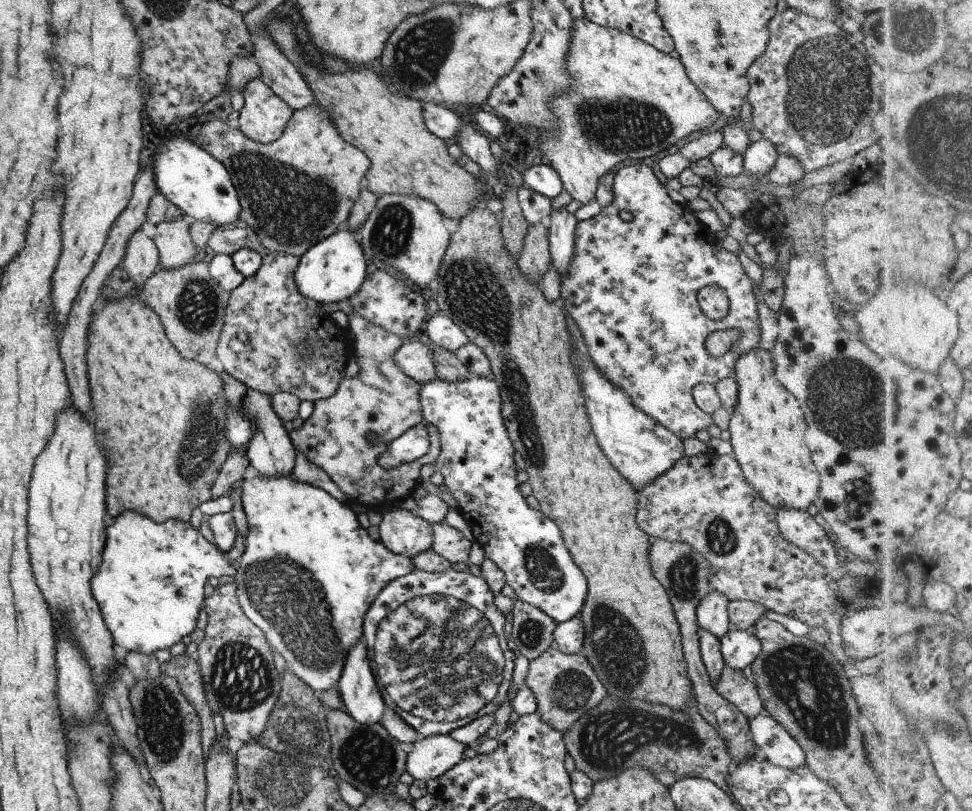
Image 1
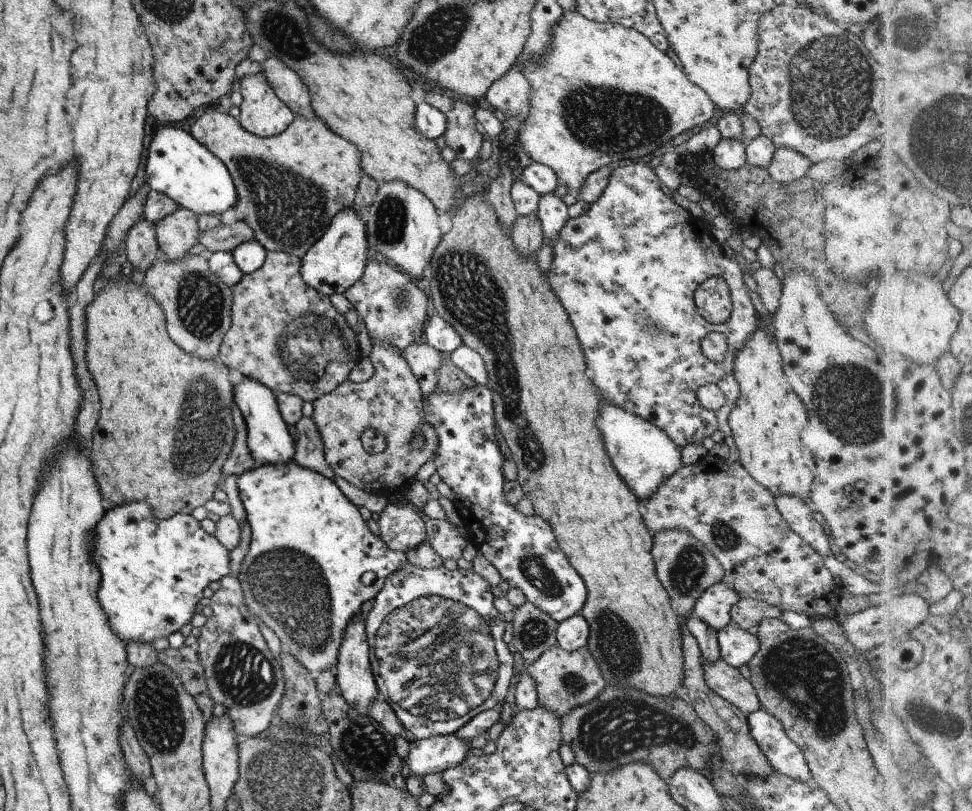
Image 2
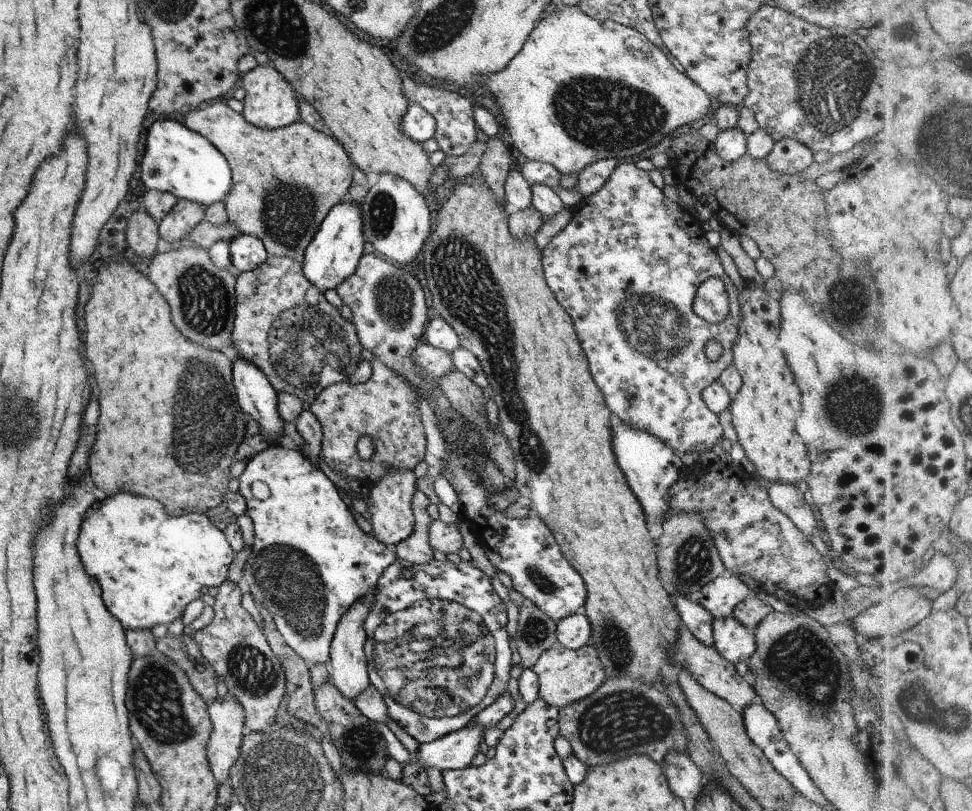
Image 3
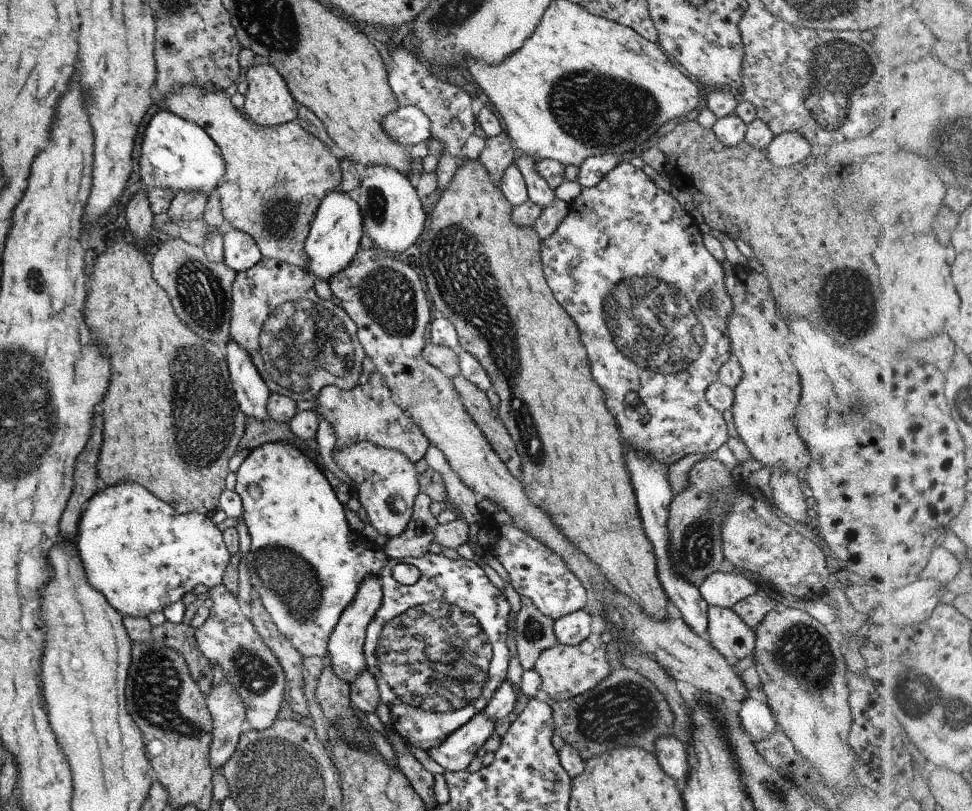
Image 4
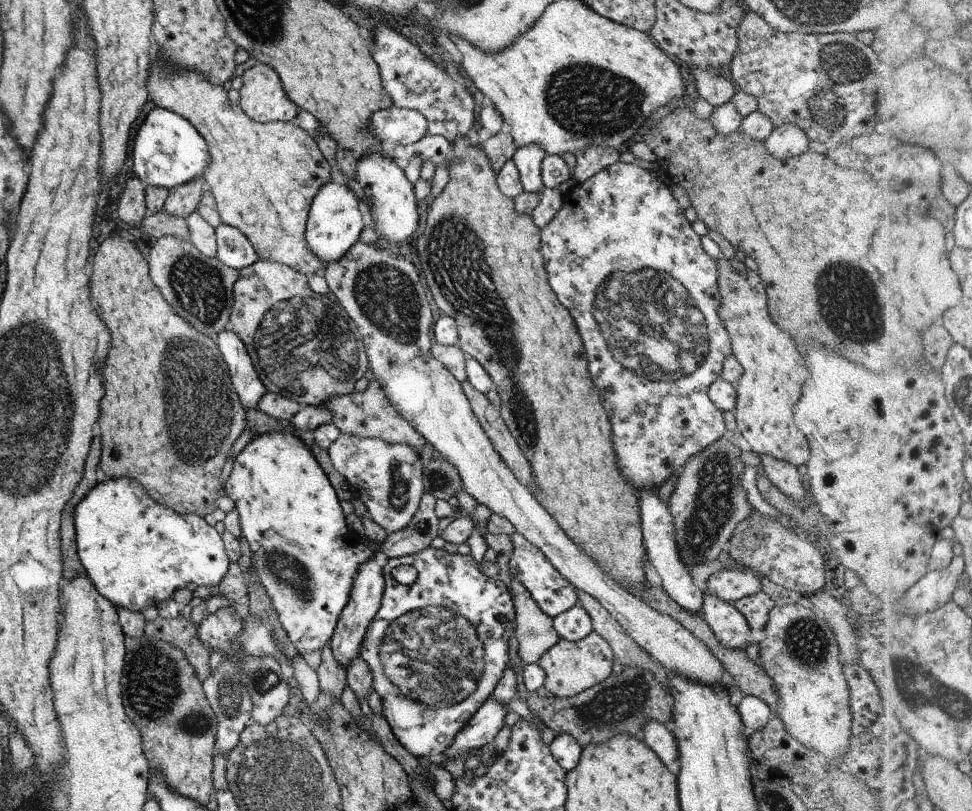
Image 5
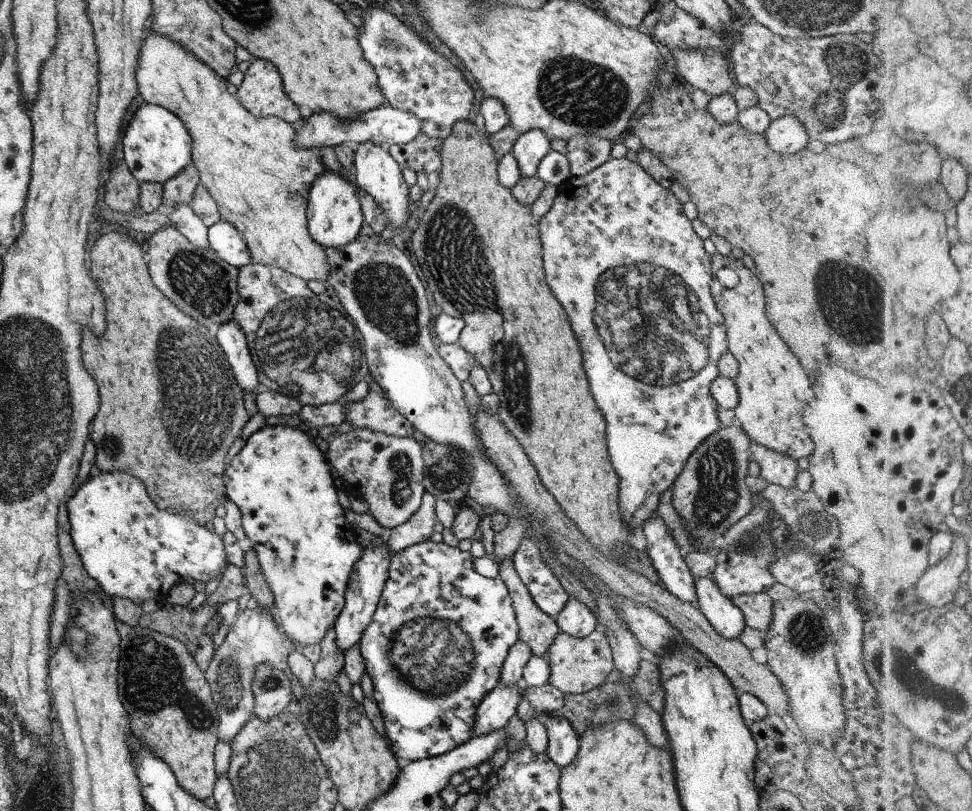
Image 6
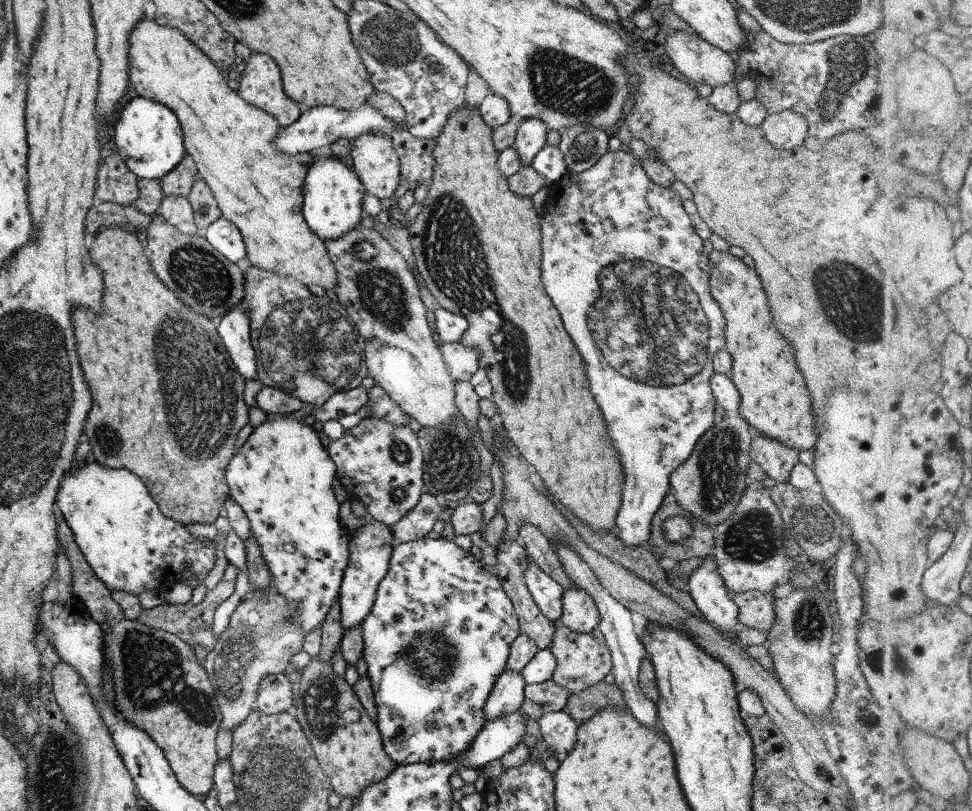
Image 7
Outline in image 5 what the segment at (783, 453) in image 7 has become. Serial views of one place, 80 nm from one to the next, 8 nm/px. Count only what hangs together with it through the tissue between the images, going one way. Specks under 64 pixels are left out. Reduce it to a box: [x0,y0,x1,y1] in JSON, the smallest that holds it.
[759,455,807,501]

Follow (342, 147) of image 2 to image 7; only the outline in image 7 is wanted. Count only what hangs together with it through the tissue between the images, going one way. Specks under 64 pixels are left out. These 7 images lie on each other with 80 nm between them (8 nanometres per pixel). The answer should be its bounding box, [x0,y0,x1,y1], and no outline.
[129,16,335,289]

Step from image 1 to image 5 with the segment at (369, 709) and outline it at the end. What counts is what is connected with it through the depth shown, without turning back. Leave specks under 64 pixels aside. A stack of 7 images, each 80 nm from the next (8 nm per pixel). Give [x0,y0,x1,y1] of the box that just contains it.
[329,556,384,668]

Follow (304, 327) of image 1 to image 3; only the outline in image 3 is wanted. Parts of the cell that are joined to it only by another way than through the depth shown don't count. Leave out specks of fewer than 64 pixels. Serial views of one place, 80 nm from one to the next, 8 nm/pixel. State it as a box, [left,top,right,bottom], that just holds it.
[230,255,348,404]

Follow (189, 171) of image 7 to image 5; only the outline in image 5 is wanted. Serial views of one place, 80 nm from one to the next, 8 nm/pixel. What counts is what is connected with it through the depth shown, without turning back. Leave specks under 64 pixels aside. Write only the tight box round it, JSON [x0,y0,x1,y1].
[163,177,205,218]

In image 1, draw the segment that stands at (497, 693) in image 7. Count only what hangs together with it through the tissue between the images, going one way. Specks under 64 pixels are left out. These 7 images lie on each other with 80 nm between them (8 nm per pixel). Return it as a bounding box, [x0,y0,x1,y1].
[404,735,464,783]

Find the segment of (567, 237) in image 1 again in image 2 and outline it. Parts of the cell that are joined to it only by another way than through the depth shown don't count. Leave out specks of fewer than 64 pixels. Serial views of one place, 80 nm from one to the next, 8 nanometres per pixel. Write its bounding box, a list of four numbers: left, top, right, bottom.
[537,194,569,248]

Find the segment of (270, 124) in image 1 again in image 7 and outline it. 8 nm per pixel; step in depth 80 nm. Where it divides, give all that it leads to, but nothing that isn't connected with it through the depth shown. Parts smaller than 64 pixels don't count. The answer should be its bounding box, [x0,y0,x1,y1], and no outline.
[237,53,301,127]

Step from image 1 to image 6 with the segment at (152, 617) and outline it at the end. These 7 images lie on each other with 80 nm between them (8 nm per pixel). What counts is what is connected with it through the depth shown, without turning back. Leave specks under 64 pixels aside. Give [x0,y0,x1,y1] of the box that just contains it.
[62,471,227,605]

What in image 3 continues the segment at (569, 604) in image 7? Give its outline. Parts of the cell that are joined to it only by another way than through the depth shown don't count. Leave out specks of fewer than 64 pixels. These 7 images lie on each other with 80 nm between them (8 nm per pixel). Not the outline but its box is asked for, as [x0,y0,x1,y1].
[555,610,591,650]

